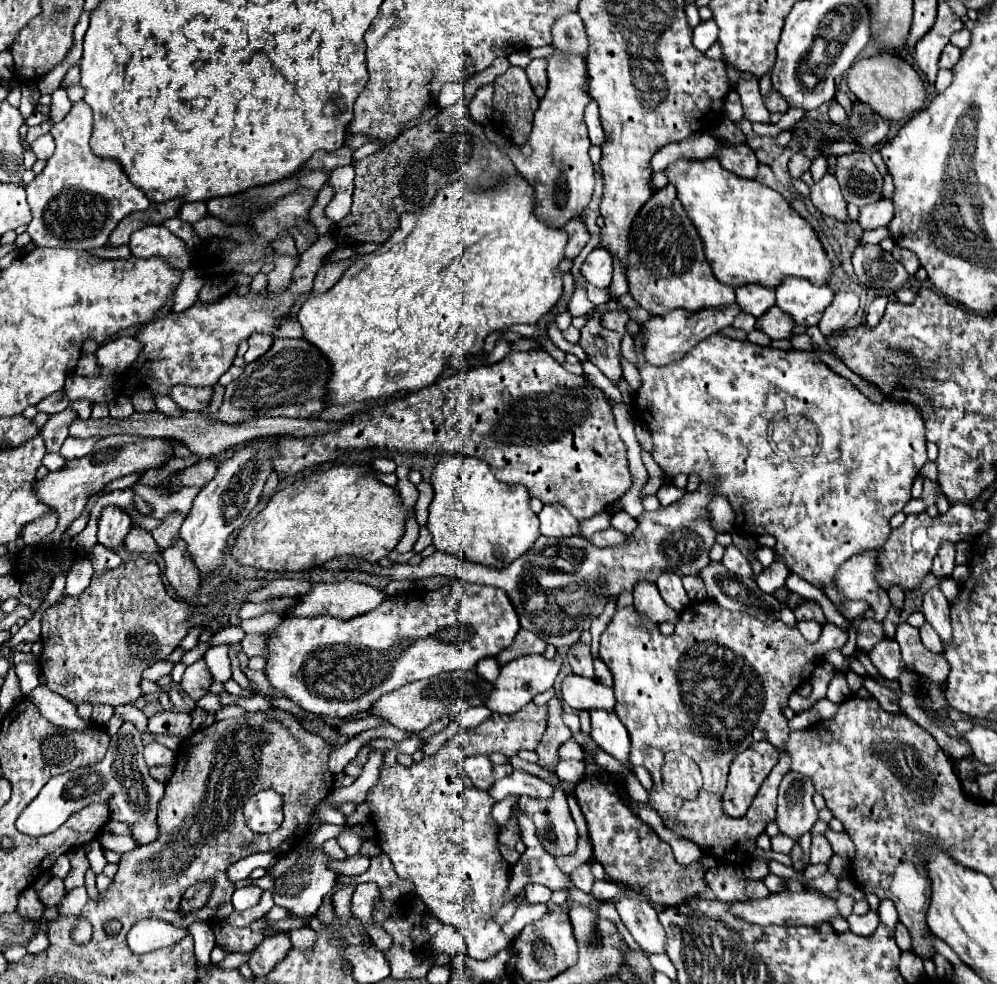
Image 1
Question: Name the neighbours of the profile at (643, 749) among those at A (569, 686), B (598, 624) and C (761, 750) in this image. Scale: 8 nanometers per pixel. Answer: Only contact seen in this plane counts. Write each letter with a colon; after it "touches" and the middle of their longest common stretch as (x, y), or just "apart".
A: touches (615, 698)
B: touches (603, 631)
C: touches (728, 773)

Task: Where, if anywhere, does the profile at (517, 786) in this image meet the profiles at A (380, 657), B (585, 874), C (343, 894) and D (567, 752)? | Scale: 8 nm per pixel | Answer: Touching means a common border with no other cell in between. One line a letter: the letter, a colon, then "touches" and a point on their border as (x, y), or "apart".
A: apart
B: apart
C: apart
D: apart

